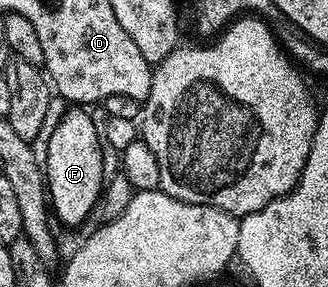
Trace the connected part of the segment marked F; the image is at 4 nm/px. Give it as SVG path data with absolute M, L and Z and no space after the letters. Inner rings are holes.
M75 106L59 120L59 125L47 140L47 160L45 156L45 179L49 208L63 224L79 224L90 217L93 206L103 189L103 150L101 128L95 125L90 111Z

